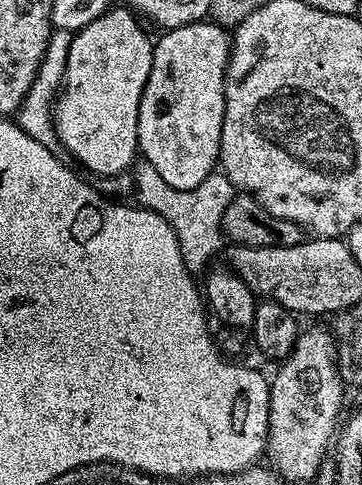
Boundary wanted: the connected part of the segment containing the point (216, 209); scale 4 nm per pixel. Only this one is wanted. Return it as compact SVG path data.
M139 165L132 175L133 193L136 195L137 205L143 206L145 210L156 212L170 225L180 244L180 252L186 262L187 270L197 271L197 266L204 265L210 258L210 242L223 237L224 208L228 208L236 193L232 183L226 179L225 174L213 172L191 191L178 191L176 188L169 187L159 172L150 165Z

